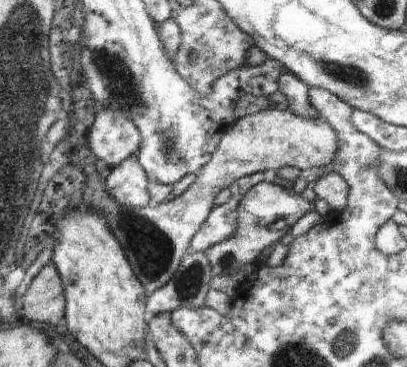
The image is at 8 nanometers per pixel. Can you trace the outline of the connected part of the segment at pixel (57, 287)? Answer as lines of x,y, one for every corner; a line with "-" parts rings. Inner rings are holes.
55,265
44,266
19,299
20,316
57,325
65,317
64,286

